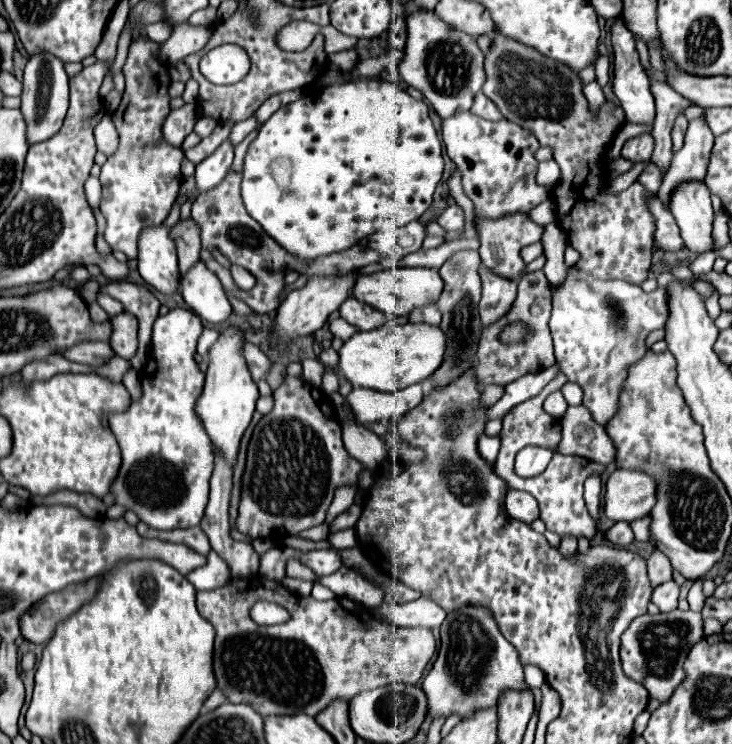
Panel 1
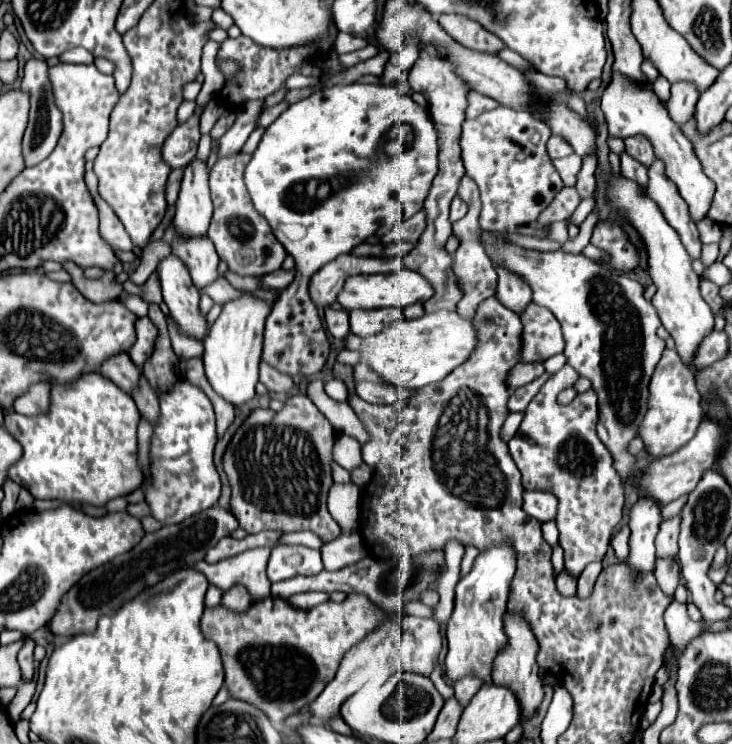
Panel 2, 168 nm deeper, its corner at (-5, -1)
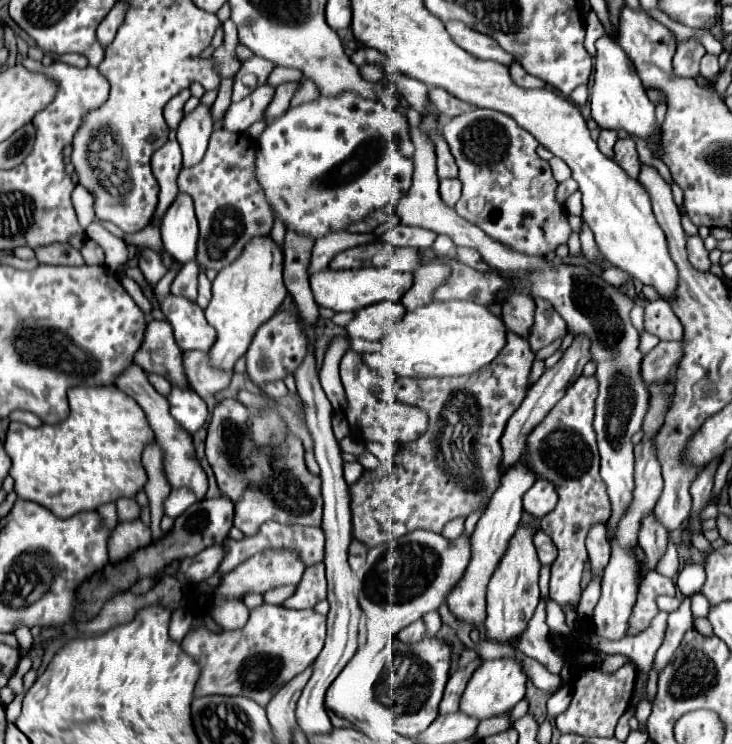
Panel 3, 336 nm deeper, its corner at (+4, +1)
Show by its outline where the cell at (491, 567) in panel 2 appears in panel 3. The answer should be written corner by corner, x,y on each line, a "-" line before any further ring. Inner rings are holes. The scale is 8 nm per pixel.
527,466
509,468
505,472
503,480
501,480
501,486
493,494
491,504
487,506
487,510
483,512
483,516
479,518
479,522
475,526
475,532
471,536
471,560
469,560
469,564
465,568
465,574
459,580
459,584
455,584
455,588
451,588
451,592
447,594
449,610
455,614
455,618
459,622
469,624
471,628
479,628
485,622
487,584
489,584
495,568
499,566
499,560
503,558
503,552
507,552
507,544
511,542
511,536
519,528
519,520
521,520
521,514
523,514
521,498
533,486
535,480
537,480
535,474

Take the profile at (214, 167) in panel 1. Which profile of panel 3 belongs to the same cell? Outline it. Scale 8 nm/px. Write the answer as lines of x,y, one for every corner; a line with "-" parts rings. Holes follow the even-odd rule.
263,84
257,90
253,90
249,96
245,96
243,100
231,102
231,106
229,106
229,110
227,110
225,118
223,118
223,130
241,134
253,122
263,120
265,106
271,102
273,92
275,90
269,84

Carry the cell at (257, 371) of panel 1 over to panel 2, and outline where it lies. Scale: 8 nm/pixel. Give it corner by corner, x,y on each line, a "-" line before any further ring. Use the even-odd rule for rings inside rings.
260,364
260,382
270,390
270,392
284,392
288,394
294,386
292,378
286,376
286,374
280,374
278,370
272,370
268,364

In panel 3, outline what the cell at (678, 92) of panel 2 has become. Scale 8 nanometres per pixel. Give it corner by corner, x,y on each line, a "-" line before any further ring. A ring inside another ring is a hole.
693,40
679,42
677,52
673,56
673,72
679,78
697,78
699,76
699,60
703,58
705,48

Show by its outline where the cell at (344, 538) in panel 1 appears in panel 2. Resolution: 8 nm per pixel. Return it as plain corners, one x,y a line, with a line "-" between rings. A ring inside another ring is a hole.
333,483
327,507
343,532
358,532
360,528
360,488
354,484

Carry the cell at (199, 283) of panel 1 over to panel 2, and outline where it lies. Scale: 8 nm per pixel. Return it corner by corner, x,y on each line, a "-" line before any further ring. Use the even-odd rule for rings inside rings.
176,236
172,242
172,254
182,258
184,266
190,272
192,282
202,288
218,278
218,254
208,240
208,236
202,238
186,238

